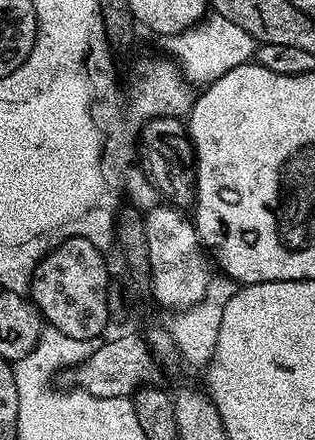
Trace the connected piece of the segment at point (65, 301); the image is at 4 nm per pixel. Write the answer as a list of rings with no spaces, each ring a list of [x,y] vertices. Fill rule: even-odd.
[[[68,238],[59,244],[50,254],[41,259],[41,263],[33,269],[33,279],[27,291],[32,305],[39,311],[40,317],[50,322],[52,329],[63,336],[71,336],[82,344],[88,343],[88,338],[100,339],[105,325],[111,321],[109,313],[109,270],[105,267],[106,255],[91,240],[86,238]]]

